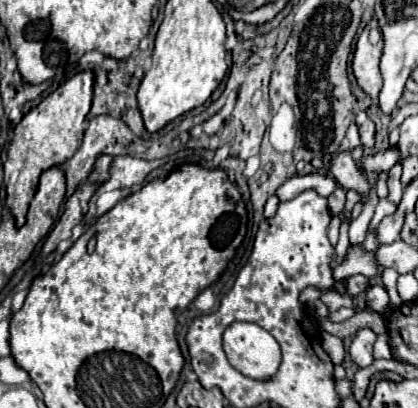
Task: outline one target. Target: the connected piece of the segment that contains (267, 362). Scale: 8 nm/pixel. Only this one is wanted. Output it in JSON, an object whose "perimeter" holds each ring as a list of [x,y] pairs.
{"perimeter":[[[233,322],[223,334],[223,348],[229,362],[245,376],[255,380],[265,380],[273,376],[277,364],[271,360],[281,360],[281,350],[277,340],[257,324]]]}

